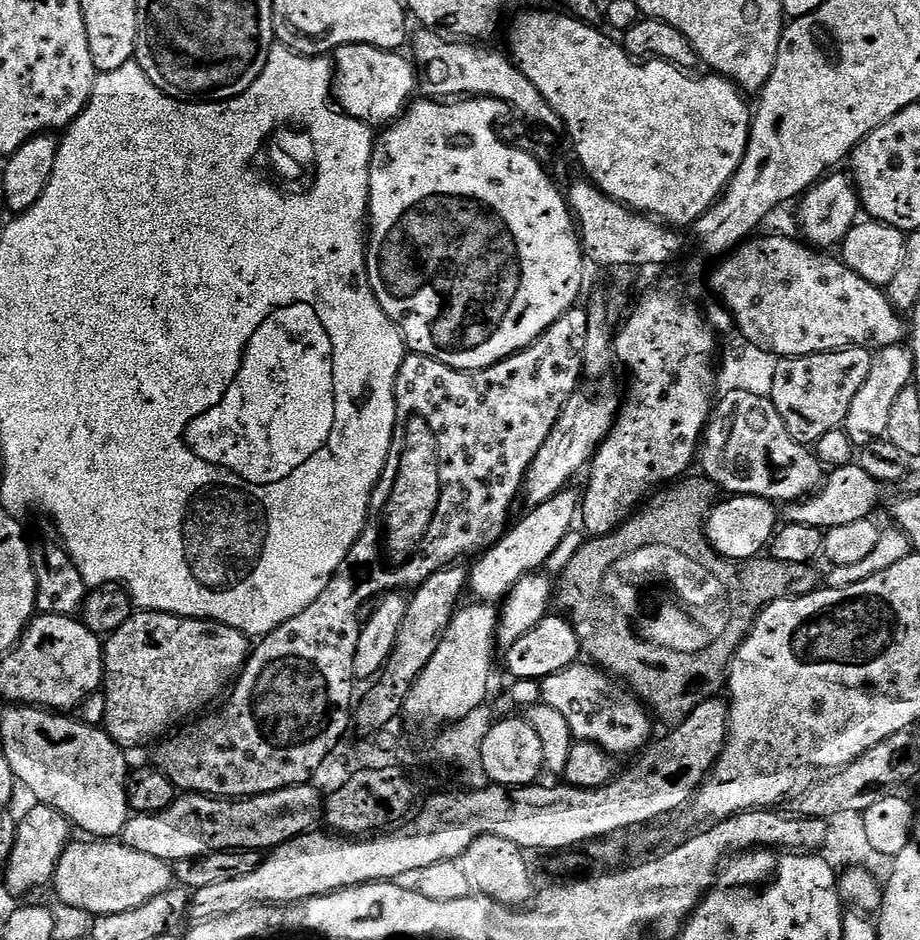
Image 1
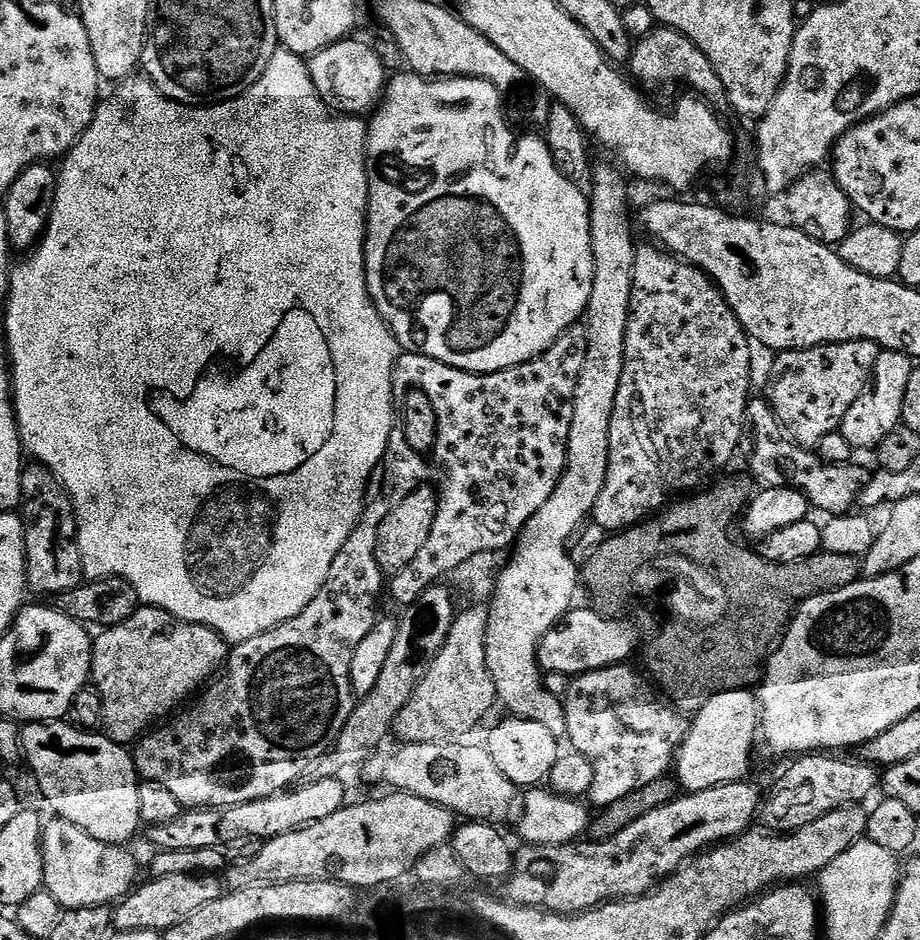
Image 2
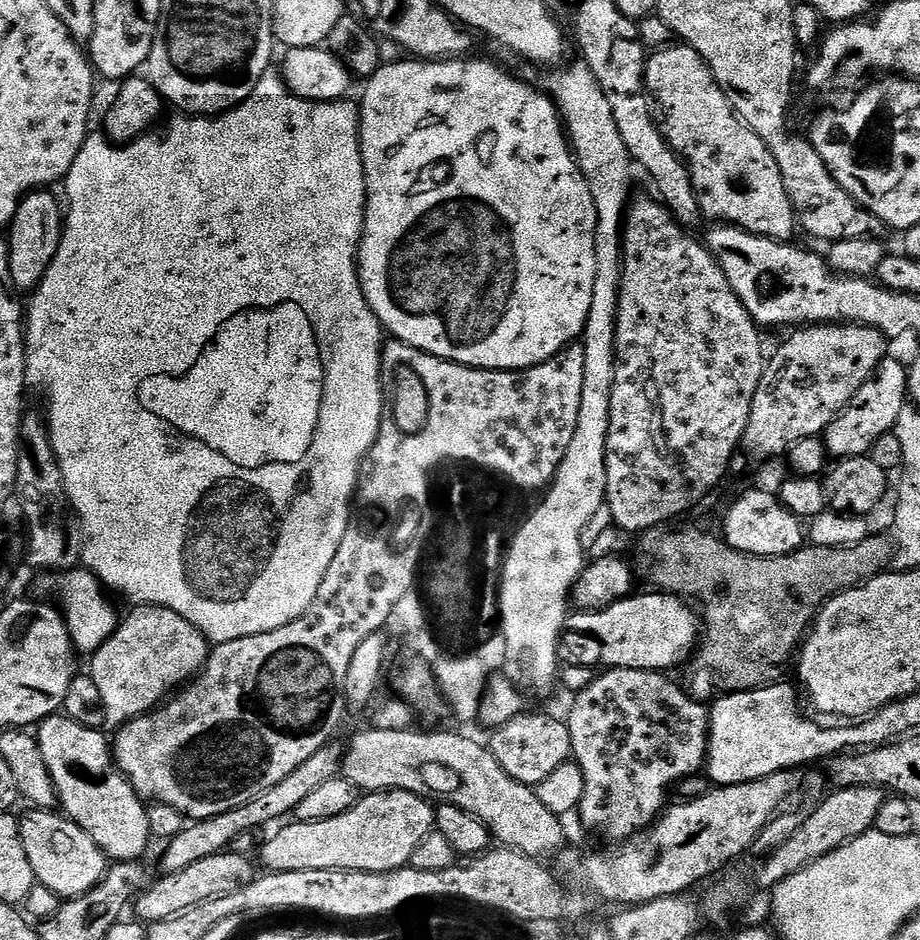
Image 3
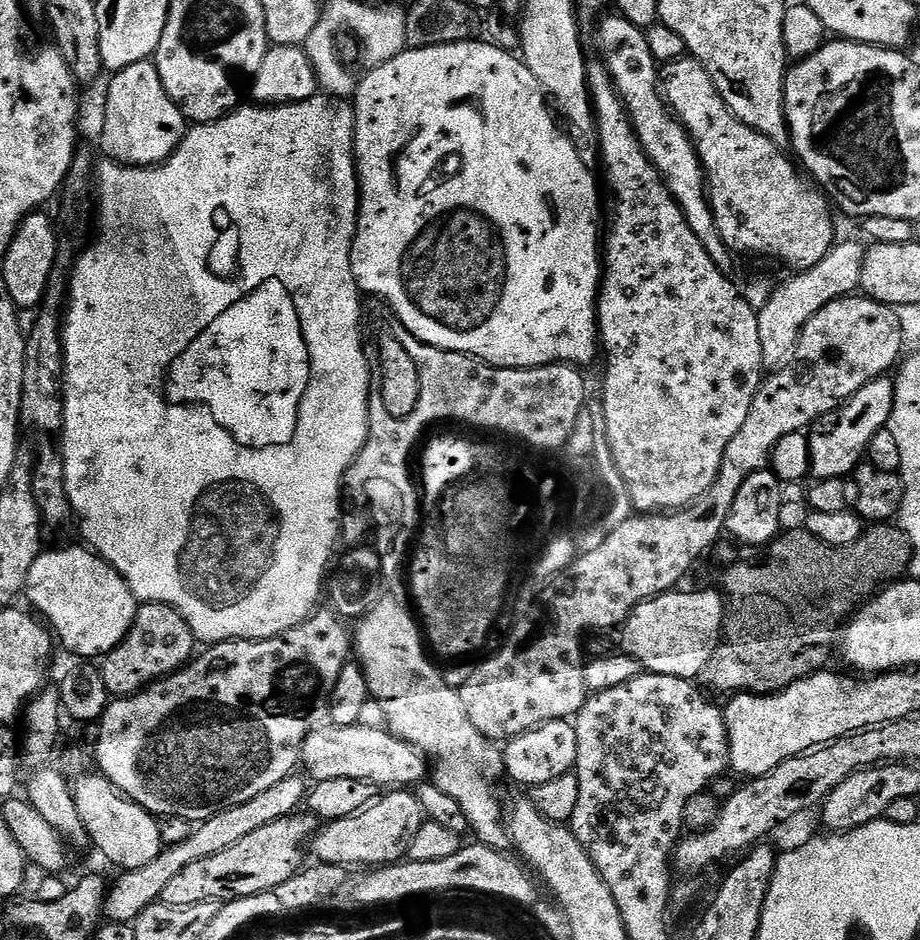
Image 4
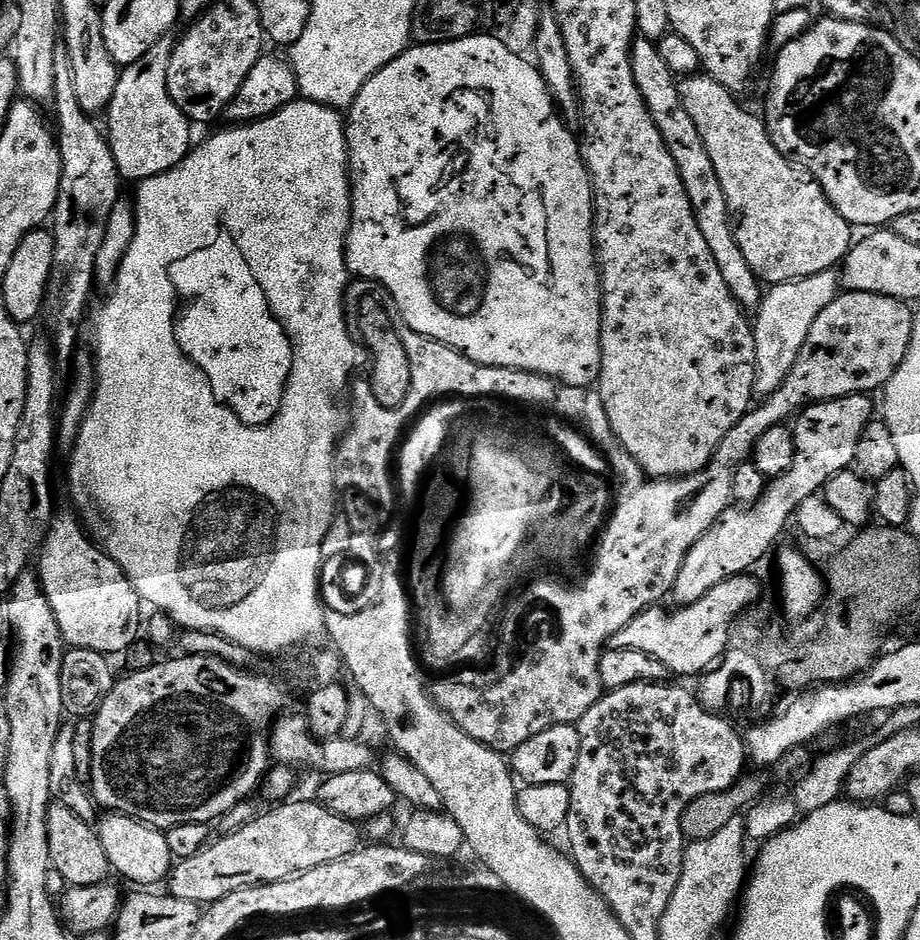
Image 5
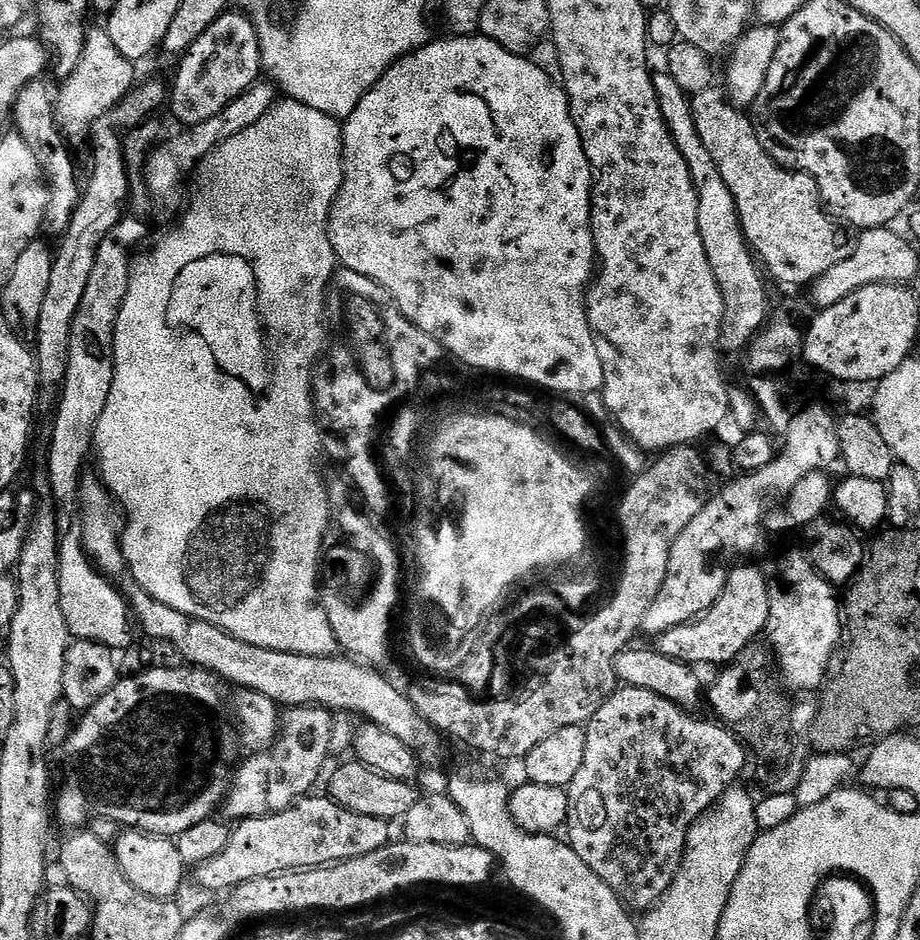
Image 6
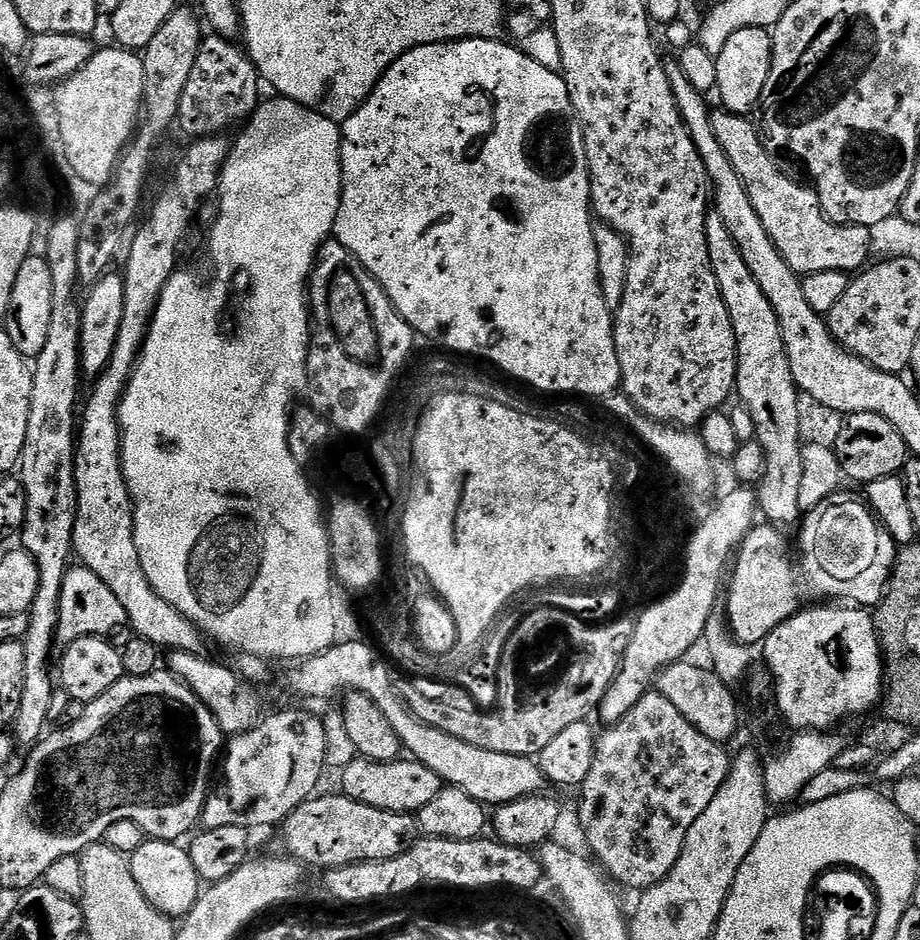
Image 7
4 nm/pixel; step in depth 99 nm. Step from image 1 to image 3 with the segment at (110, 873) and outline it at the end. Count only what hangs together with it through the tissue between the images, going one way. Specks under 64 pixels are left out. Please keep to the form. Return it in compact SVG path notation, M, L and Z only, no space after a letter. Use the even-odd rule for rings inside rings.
M32 808L19 821L22 846L26 846L26 858L30 858L37 885L48 887L59 898L86 895L108 871L110 861L94 838L59 811Z

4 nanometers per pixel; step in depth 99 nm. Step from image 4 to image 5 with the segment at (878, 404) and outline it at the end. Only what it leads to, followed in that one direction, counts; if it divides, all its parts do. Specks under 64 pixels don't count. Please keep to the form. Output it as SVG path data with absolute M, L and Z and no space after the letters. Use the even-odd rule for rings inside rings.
M857 394L833 400L822 400L807 405L795 417L792 434L796 447L794 466L790 466L790 470L786 474L775 477L751 506L729 506L721 514L720 520L714 526L710 526L710 530L706 530L706 534L702 534L702 538L698 538L698 542L694 542L694 546L686 554L686 560L682 562L682 568L678 570L678 576L674 578L674 586L670 593L673 605L682 608L690 606L694 602L698 602L698 598L706 598L706 594L710 594L710 590L714 590L714 586L718 586L723 580L728 580L731 576L751 573L752 567L768 551L771 553L777 547L776 539L783 534L784 527L790 524L795 517L796 507L802 502L806 502L806 498L817 495L823 489L824 484L830 482L830 478L834 478L834 474L849 471L855 465L858 438L862 438L862 430L866 430L866 426L874 418L872 399L871 395Z

